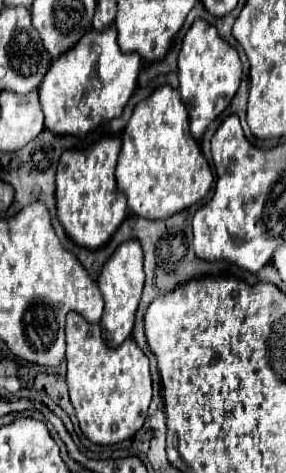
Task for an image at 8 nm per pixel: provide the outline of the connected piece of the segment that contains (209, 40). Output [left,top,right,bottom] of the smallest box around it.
[178,19,242,141]

